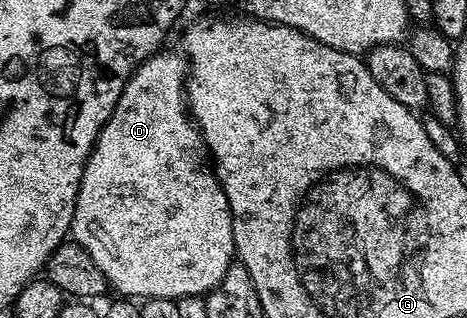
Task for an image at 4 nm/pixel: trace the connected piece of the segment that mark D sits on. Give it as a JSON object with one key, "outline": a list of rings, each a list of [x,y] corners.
{"outline":[[[160,49],[158,52],[145,59],[135,67],[133,73],[127,78],[125,88],[115,105],[115,111],[109,116],[109,120],[101,128],[101,132],[95,141],[95,147],[91,150],[89,160],[83,169],[81,184],[77,192],[77,204],[71,221],[70,237],[79,243],[89,256],[93,256],[93,264],[105,272],[108,287],[119,296],[126,296],[132,300],[146,300],[148,298],[170,298],[178,300],[183,297],[206,296],[211,293],[215,285],[225,276],[225,272],[233,264],[236,257],[235,241],[233,240],[233,220],[229,200],[221,188],[219,178],[215,175],[212,165],[213,159],[207,153],[207,146],[203,142],[203,136],[195,125],[187,104],[185,83],[187,81],[187,59],[178,49]]]}

